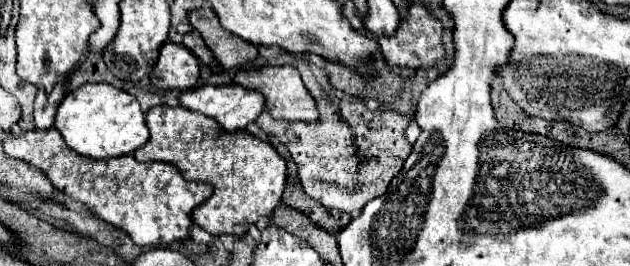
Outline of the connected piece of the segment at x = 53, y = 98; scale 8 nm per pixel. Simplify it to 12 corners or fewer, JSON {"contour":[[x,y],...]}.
{"contour":[[65,82],[53,92],[37,92],[35,128],[51,128]]}

